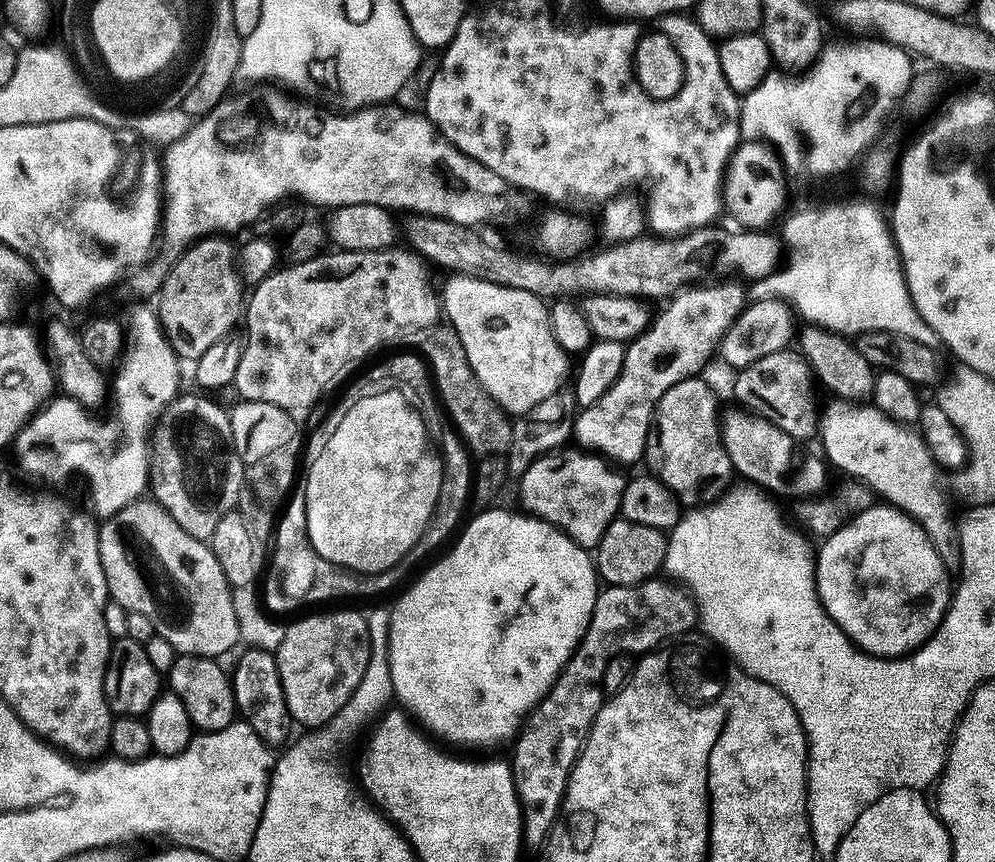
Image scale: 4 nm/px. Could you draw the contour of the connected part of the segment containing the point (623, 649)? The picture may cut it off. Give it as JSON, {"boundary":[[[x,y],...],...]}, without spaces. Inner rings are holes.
{"boundary":[[[660,579],[644,580],[641,584],[634,586],[608,586],[597,595],[586,634],[580,640],[572,657],[564,663],[564,669],[553,682],[551,690],[528,713],[515,737],[516,749],[513,750],[512,756],[510,755],[510,763],[512,775],[516,777],[516,793],[524,814],[523,839],[527,843],[529,840],[532,844],[543,845],[557,822],[564,803],[564,792],[568,789],[568,776],[584,748],[584,741],[588,739],[592,723],[600,712],[600,706],[606,700],[606,693],[602,687],[606,666],[610,666],[610,662],[619,656],[647,654],[659,649],[665,641],[675,641],[672,640],[675,636],[690,631],[695,624],[697,627],[697,597],[683,583],[677,582],[675,579]]]}

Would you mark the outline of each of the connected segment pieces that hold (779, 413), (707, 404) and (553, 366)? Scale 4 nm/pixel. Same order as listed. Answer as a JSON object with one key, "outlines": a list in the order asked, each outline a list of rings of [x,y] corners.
{"outlines":[[[[785,350],[766,354],[766,358],[758,358],[758,362],[739,369],[735,376],[732,392],[741,405],[748,401],[748,392],[756,392],[760,400],[776,404],[776,408],[764,408],[764,416],[777,424],[783,432],[790,433],[793,441],[808,440],[811,436],[813,439],[817,435],[818,404],[816,408],[816,400],[812,397],[814,376],[808,367],[808,361],[802,358],[799,351]]],[[[704,378],[683,380],[662,394],[656,411],[652,414],[648,433],[646,461],[652,467],[649,468],[651,475],[658,477],[684,506],[700,506],[719,497],[726,488],[724,479],[734,472],[728,451],[724,448],[722,412],[716,409],[716,396],[712,393],[711,386],[700,379]]],[[[452,274],[448,281],[444,284],[444,292],[442,288],[442,312],[446,317],[447,323],[458,334],[458,338],[462,342],[462,346],[466,350],[466,358],[470,362],[470,366],[474,370],[474,374],[478,378],[478,382],[486,389],[489,396],[504,409],[505,413],[511,414],[513,417],[523,417],[524,413],[534,410],[534,406],[538,402],[542,402],[542,398],[548,398],[550,394],[557,391],[562,386],[563,380],[567,374],[569,377],[570,368],[568,372],[568,360],[570,360],[569,353],[562,350],[562,346],[558,346],[558,342],[552,333],[550,326],[550,318],[548,317],[550,308],[541,297],[530,294],[526,290],[514,290],[506,286],[500,286],[494,282],[480,280],[479,277],[465,274]]]]}

